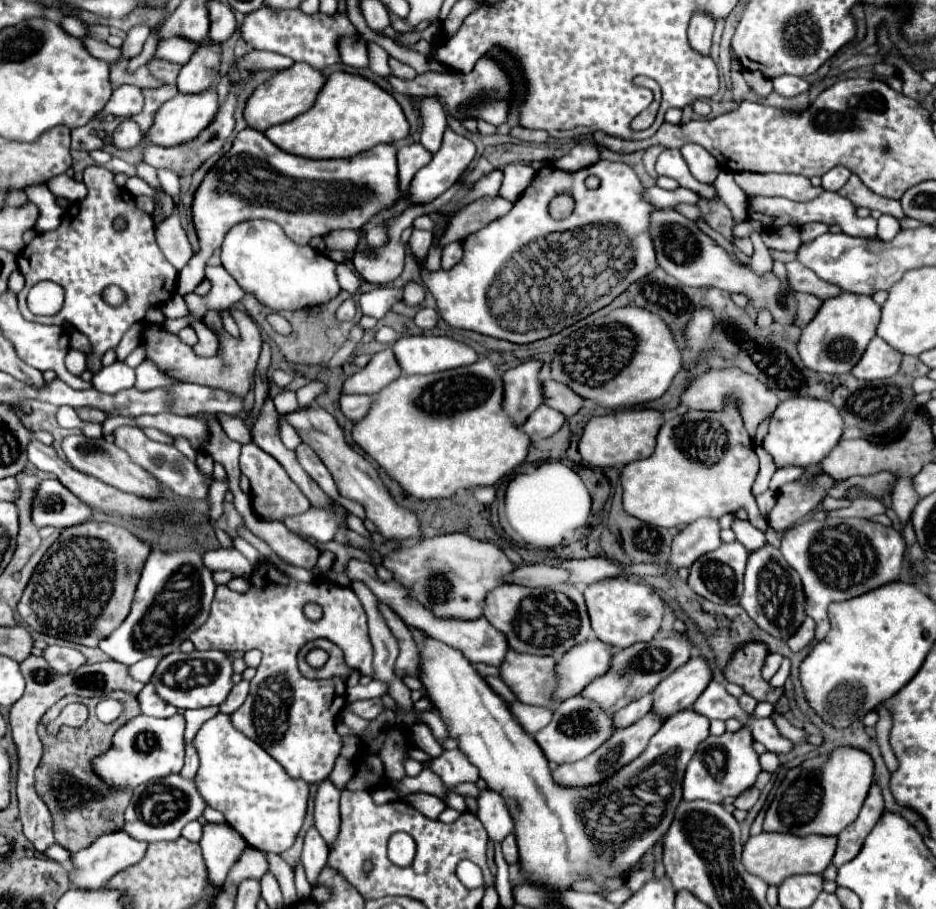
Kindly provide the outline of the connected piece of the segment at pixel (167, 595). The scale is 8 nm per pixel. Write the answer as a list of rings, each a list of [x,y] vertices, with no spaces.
[[[192,550],[150,552],[134,594],[130,614],[106,640],[100,642],[100,648],[112,660],[126,666],[136,664],[146,656],[166,656],[176,652],[180,644],[188,640],[190,632],[206,622],[214,588],[216,584],[212,580],[212,572],[204,568],[202,554]]]

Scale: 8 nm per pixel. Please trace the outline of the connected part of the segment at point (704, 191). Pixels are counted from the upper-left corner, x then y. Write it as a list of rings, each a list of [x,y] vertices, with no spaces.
[[[664,150],[660,156],[658,156],[658,162],[656,162],[656,172],[660,176],[668,176],[668,178],[674,178],[678,180],[680,186],[684,188],[690,188],[694,192],[698,192],[700,196],[704,198],[716,198],[716,190],[714,186],[708,186],[708,184],[700,184],[688,170],[688,164],[686,160],[682,158],[680,150]]]

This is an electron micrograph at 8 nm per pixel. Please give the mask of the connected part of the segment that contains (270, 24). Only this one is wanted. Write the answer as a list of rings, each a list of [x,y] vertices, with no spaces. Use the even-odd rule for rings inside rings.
[[[258,8],[246,14],[244,22],[240,24],[242,38],[256,50],[270,50],[292,58],[294,62],[306,62],[316,70],[324,70],[332,64],[342,64],[340,60],[340,40],[346,36],[356,36],[358,30],[350,22],[346,12],[336,12],[332,16],[324,12],[304,14],[300,8],[294,12],[274,12],[272,8]]]

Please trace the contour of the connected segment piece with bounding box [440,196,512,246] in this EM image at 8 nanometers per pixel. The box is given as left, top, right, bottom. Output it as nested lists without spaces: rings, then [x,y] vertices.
[[[488,196],[478,202],[470,202],[458,214],[454,214],[454,218],[448,224],[448,230],[444,232],[444,236],[440,240],[440,246],[446,246],[450,242],[462,242],[466,236],[470,236],[472,232],[478,232],[488,222],[508,214],[510,208],[512,208],[512,204],[500,202],[500,200],[490,200]]]

